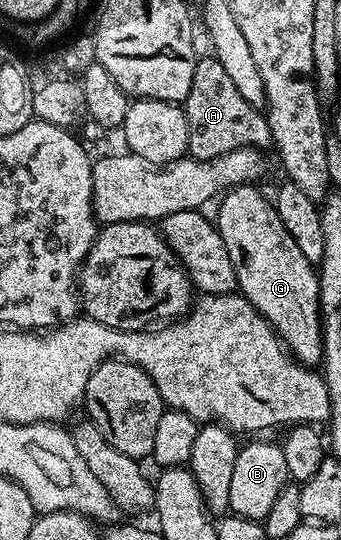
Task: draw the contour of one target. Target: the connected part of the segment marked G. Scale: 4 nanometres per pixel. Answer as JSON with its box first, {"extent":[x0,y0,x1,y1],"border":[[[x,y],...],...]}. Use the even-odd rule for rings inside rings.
{"extent":[214,183,324,367],"border":[[[252,183],[235,185],[219,198],[220,210],[214,216],[216,230],[222,235],[222,243],[226,243],[226,252],[230,254],[230,263],[236,272],[236,284],[242,296],[267,319],[295,360],[309,367],[319,366],[324,352],[324,335],[317,270],[313,262],[302,255],[302,250],[298,243],[294,243],[290,231],[286,231],[282,219],[278,219],[275,204],[269,198],[267,201],[256,188]]]}

